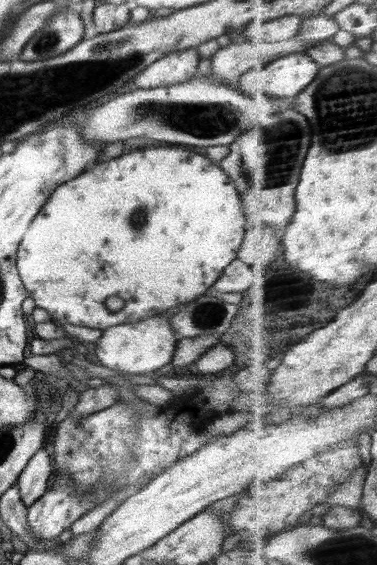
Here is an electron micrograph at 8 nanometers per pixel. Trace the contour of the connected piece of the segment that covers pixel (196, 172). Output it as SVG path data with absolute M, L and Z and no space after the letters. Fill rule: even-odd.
M180 145L172 147L146 147L124 153L116 159L110 159L106 163L96 165L96 171L81 173L78 177L68 180L54 188L54 191L48 196L46 204L40 209L40 212L34 216L30 226L22 236L20 247L17 249L17 269L23 284L25 285L28 297L34 299L36 307L46 309L52 317L56 317L62 325L72 323L72 325L84 325L92 329L101 329L104 331L110 325L122 325L122 323L134 323L141 319L154 317L162 314L170 307L190 303L193 299L204 294L212 284L221 276L224 268L237 258L238 249L243 242L245 230L248 226L244 214L242 198L232 181L232 178L220 168L218 163L212 163L209 158L200 153L187 150ZM110 295L122 297L124 309L110 313L104 307L104 301Z

